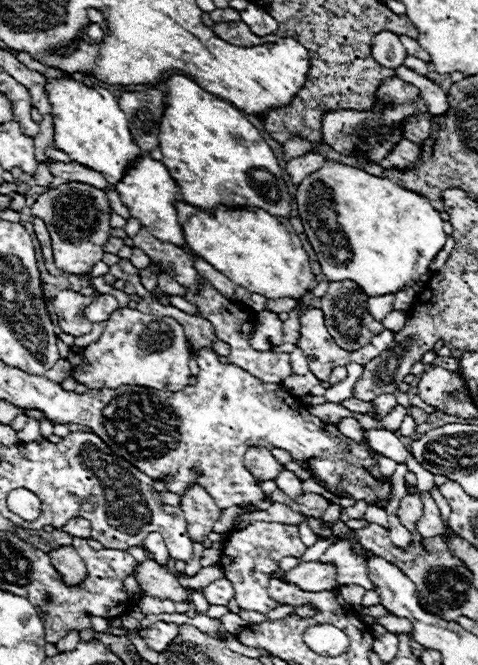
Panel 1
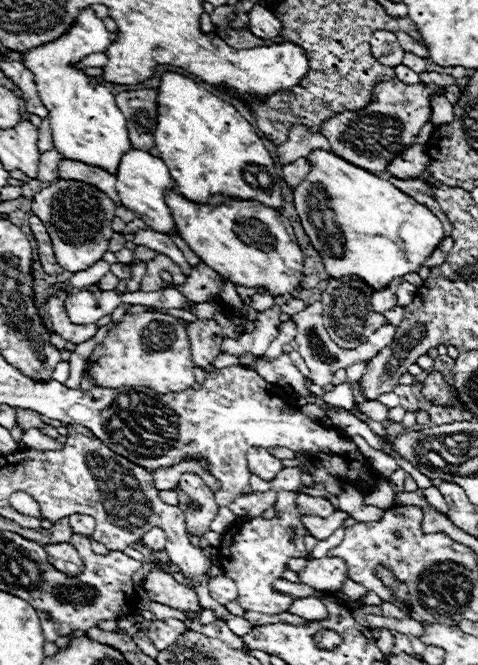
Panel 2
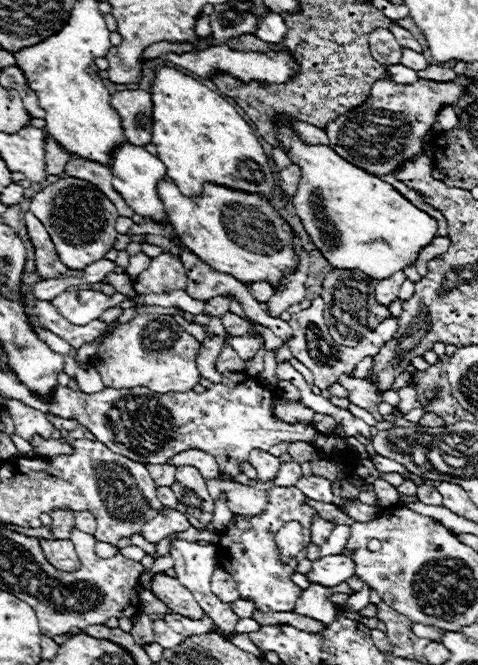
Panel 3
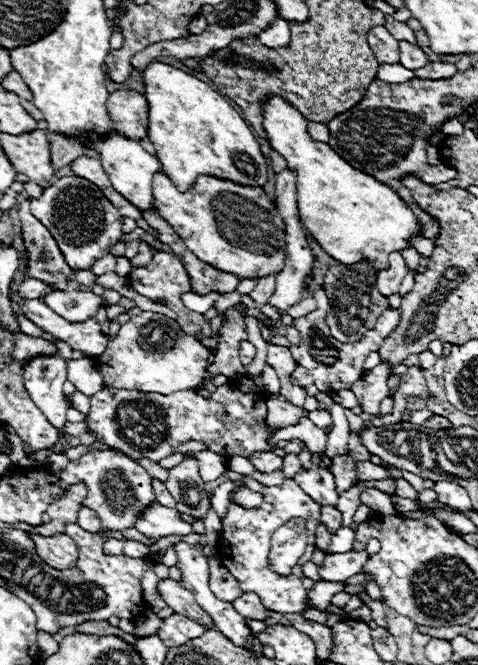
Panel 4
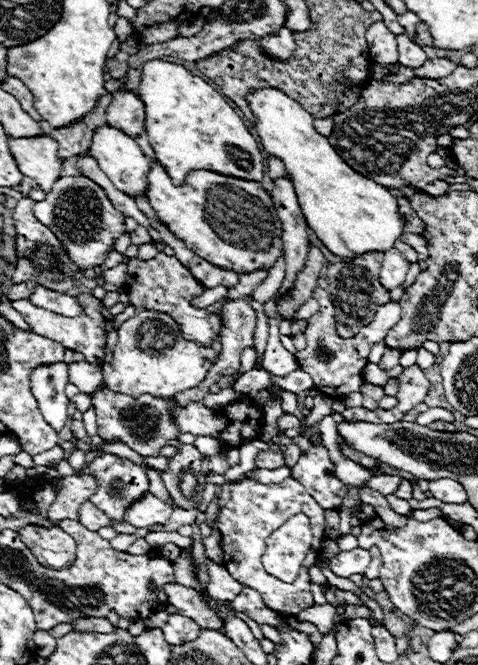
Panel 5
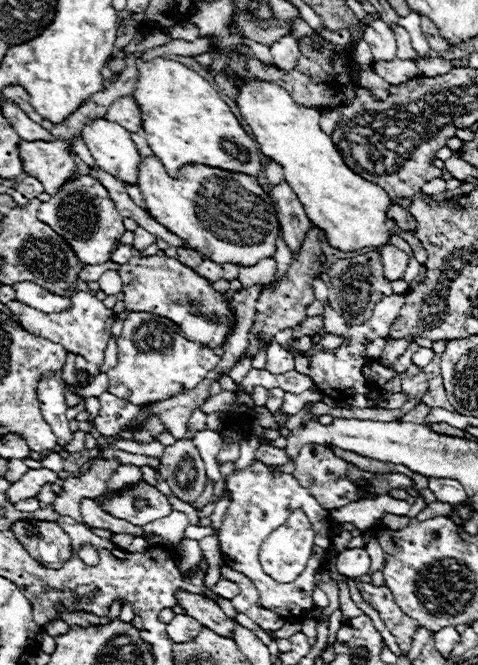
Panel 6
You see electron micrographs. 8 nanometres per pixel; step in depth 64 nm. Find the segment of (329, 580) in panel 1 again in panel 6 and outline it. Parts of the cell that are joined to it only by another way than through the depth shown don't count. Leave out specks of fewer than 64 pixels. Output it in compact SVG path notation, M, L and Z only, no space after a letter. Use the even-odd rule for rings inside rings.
M352 548L352 550L344 550L338 554L336 558L336 570L346 576L346 578L354 578L354 576L364 576L370 570L370 556L364 548Z

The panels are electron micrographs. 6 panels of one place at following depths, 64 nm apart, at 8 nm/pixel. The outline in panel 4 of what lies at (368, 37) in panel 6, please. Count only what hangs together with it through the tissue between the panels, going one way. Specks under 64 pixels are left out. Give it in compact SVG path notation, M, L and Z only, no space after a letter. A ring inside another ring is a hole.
M374 26L368 36L366 36L372 54L380 64L396 64L400 60L400 48L398 40L384 28L384 26Z

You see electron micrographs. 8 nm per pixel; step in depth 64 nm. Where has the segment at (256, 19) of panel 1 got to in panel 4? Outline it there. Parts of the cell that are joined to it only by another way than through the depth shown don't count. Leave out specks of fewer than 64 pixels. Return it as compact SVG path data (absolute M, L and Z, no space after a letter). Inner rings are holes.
M276 18L266 30L260 32L258 40L268 46L268 48L282 48L288 44L290 40L290 28L288 28L288 22L284 18Z

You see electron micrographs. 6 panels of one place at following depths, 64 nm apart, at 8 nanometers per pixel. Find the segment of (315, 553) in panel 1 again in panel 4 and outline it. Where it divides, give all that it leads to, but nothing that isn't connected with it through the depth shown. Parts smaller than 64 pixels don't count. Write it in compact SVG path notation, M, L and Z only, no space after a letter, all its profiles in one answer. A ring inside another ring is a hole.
M340 526L334 534L332 534L332 540L330 540L330 546L326 548L328 554L334 554L334 552L348 552L352 550L352 540L354 540L354 530L350 526Z

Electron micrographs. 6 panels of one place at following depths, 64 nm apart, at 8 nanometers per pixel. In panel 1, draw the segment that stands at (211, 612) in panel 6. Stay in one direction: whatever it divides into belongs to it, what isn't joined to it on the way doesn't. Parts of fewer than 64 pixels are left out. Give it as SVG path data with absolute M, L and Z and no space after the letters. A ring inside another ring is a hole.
M144 560L134 568L136 582L142 590L142 594L148 594L152 598L164 598L172 602L186 602L188 590L182 588L174 574L158 566L154 560Z

